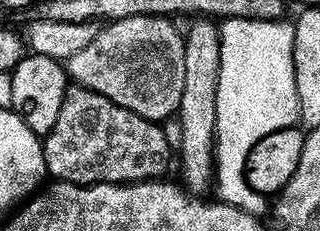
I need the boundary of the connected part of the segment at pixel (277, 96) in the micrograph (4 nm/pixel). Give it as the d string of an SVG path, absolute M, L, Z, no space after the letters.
M223 19L220 24L220 35L222 37L222 69L218 75L218 85L216 86L216 143L214 145L214 163L216 165L216 192L218 188L219 197L229 198L228 203L236 206L245 212L262 214L266 208L267 197L260 192L252 191L246 184L246 159L252 150L252 146L256 146L256 142L260 142L260 138L264 138L268 134L272 134L276 130L284 130L285 128L295 127L300 120L300 109L298 107L298 95L296 94L296 78L294 77L294 24L285 19L280 20L231 20Z

